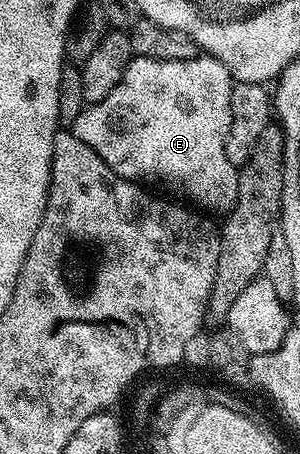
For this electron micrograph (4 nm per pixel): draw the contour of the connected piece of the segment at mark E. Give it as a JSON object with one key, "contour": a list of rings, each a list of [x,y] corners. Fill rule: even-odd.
{"contour":[[[209,55],[183,61],[135,57],[128,71],[124,71],[124,79],[116,83],[116,91],[112,91],[108,99],[83,109],[72,131],[88,143],[88,147],[92,147],[92,151],[96,151],[116,175],[146,187],[159,185],[167,189],[162,190],[167,194],[187,197],[182,199],[207,214],[225,215],[233,209],[238,198],[239,166],[228,163],[226,154],[226,140],[232,127],[234,86],[228,67]]]}

